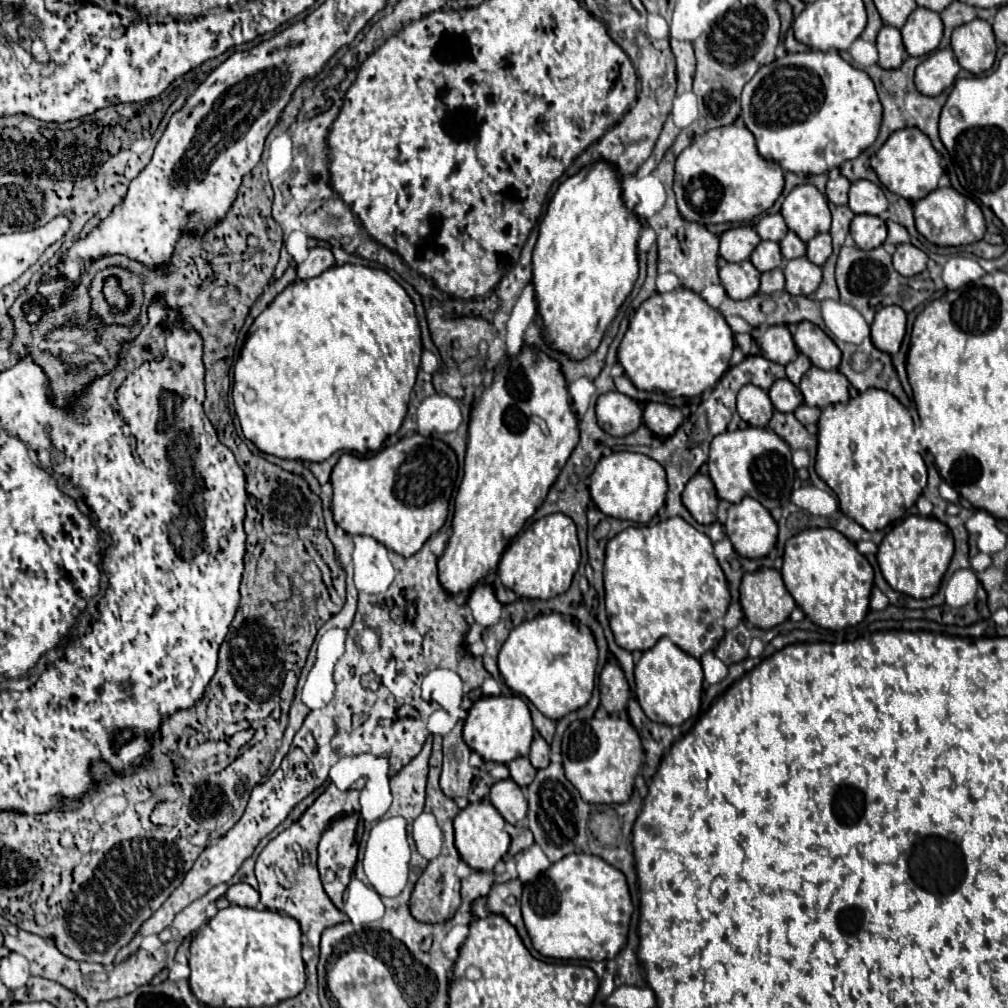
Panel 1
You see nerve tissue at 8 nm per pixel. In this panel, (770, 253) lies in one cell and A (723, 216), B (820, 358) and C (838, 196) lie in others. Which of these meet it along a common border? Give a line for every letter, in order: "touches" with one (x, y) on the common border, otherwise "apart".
A: apart
B: apart
C: apart

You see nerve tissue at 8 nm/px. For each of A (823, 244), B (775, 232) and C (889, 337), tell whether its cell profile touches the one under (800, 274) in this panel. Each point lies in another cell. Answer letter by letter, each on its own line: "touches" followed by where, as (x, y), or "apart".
A: touches (812, 262)
B: apart
C: apart

